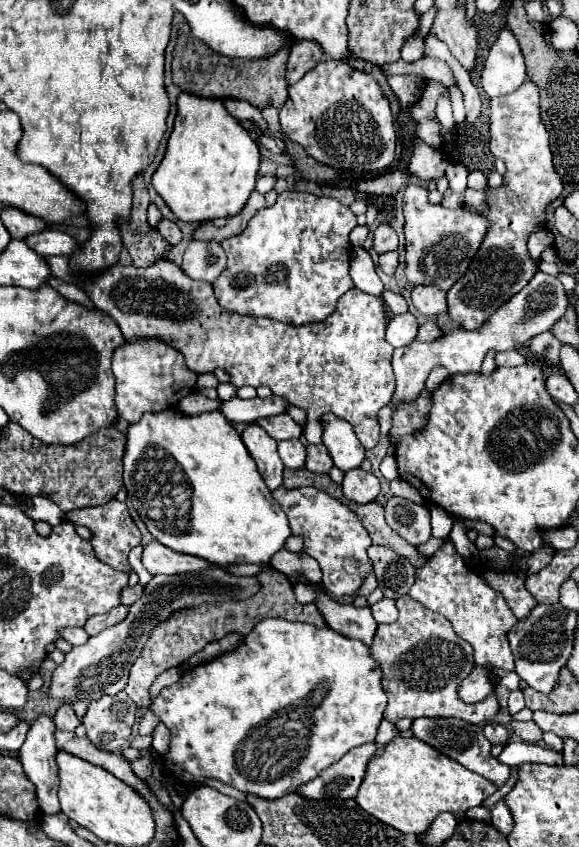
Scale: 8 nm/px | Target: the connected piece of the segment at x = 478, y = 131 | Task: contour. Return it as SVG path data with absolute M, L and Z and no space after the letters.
M483 94L483 108L477 122L455 124L453 130L441 128L443 144L439 152L451 164L463 164L467 170L483 170L485 176L495 170L489 152L489 98Z

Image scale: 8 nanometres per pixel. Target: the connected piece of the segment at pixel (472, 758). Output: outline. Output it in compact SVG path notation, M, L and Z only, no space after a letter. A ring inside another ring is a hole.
M417 718L413 722L411 730L415 732L415 738L431 744L433 748L443 752L451 760L463 764L471 772L485 776L487 780L495 782L497 786L503 786L507 782L509 766L501 764L497 758L491 756L491 742L483 736L483 726L475 726L475 724L469 724L469 722L457 720L457 718Z

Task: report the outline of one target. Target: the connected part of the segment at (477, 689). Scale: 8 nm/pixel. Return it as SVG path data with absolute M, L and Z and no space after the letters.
M477 666L473 668L473 672L459 684L457 688L457 694L459 694L459 700L465 700L467 704L477 704L481 702L485 696L489 696L493 692L495 684L491 682L489 674Z

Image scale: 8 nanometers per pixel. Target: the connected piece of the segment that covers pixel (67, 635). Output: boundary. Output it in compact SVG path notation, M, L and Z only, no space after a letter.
M65 628L63 632L59 632L59 638L69 642L71 646L81 646L89 640L89 634L83 628Z

